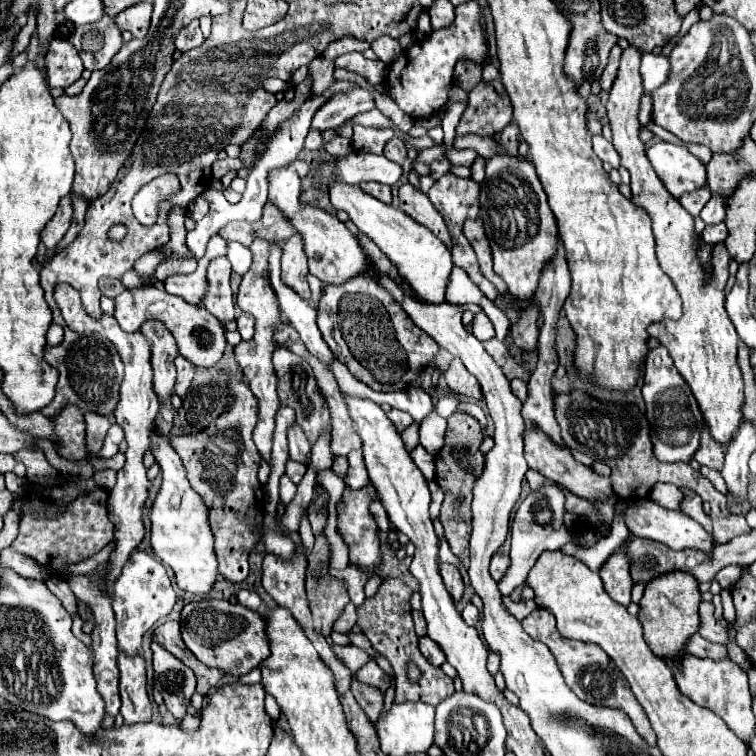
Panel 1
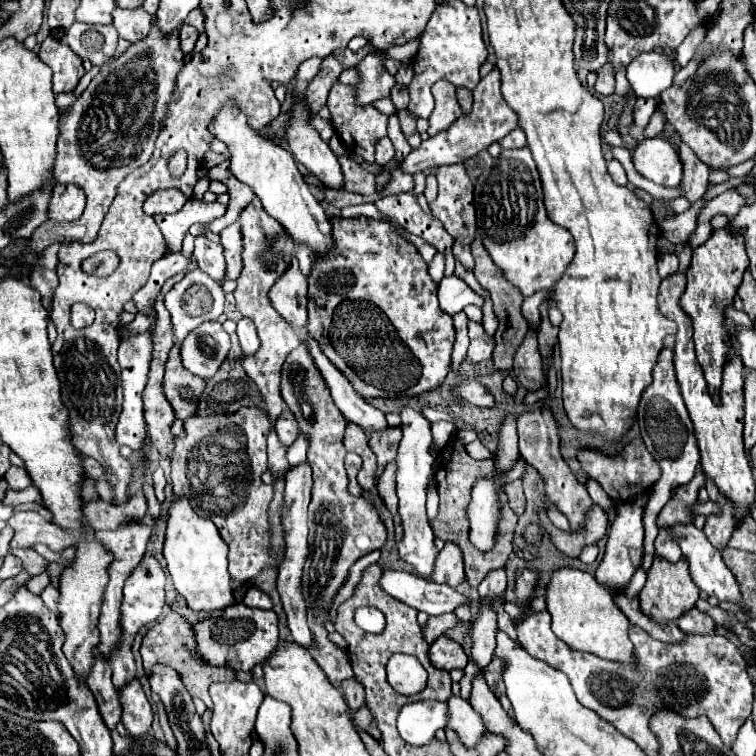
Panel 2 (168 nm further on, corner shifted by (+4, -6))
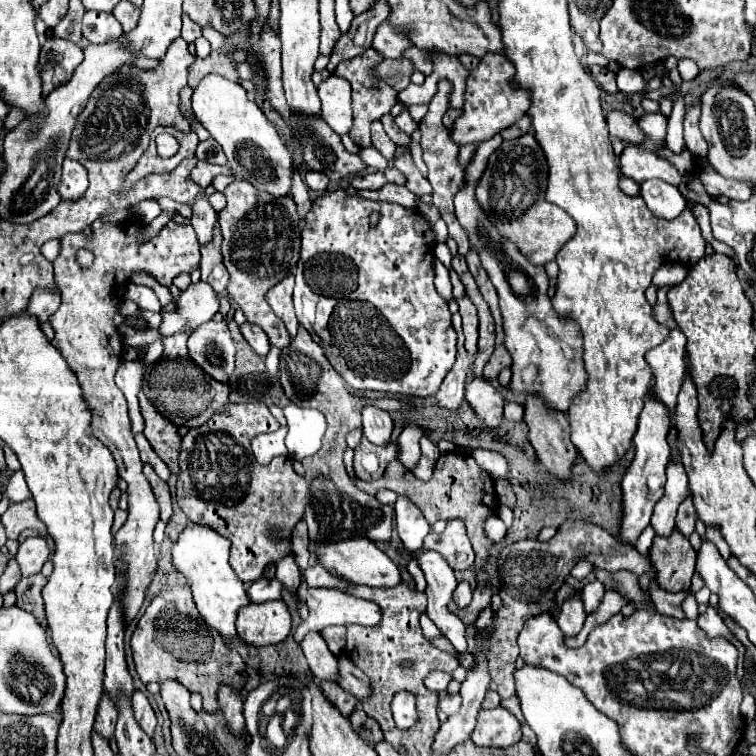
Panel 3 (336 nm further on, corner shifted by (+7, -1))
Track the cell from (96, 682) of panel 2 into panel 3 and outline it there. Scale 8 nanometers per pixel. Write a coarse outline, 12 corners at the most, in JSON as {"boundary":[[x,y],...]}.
{"boundary":[[103,695],[95,731],[111,739],[115,733],[117,709]]}

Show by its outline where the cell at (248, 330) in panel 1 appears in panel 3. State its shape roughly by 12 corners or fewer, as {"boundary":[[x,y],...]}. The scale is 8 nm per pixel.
{"boundary":[[253,323],[241,325],[241,333],[257,355],[269,353],[267,335]]}

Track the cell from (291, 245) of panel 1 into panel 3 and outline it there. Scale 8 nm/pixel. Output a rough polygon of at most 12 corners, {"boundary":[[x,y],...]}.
{"boundary":[[293,277],[269,289],[267,303],[293,339],[299,321],[293,311]]}

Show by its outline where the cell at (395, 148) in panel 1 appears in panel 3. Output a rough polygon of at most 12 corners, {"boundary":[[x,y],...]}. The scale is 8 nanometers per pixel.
{"boundary":[[381,121],[373,123],[373,147],[387,161],[397,145],[387,137]]}

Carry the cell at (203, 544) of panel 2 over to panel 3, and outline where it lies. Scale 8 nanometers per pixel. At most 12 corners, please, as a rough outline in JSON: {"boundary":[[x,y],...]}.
{"boundary":[[191,525],[173,565],[225,641],[241,641],[237,611],[251,601],[229,565],[231,543]]}

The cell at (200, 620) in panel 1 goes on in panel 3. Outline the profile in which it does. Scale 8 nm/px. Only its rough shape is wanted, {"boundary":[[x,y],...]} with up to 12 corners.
{"boundary":[[283,599],[239,609],[237,633],[253,647],[291,633]]}

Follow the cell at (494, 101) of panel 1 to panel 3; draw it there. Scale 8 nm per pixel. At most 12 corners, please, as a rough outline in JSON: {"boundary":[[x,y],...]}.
{"boundary":[[491,53],[467,77],[451,139],[487,141],[531,105],[515,67]]}

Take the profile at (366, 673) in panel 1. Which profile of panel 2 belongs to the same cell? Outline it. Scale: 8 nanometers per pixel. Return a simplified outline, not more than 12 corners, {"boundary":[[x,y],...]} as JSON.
{"boundary":[[344,680],[346,702],[352,712],[366,704],[362,682]]}

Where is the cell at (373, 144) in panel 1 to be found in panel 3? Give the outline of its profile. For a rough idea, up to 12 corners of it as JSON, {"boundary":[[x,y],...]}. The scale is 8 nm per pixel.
{"boundary":[[369,47],[339,63],[335,75],[353,87],[353,129],[359,147],[371,147],[371,123],[399,101],[375,77],[383,55]]}

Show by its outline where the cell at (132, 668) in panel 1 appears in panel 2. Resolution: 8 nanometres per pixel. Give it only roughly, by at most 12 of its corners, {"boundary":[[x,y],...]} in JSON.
{"boundary":[[138,678],[118,692],[122,724],[130,736],[144,736],[152,706]]}

